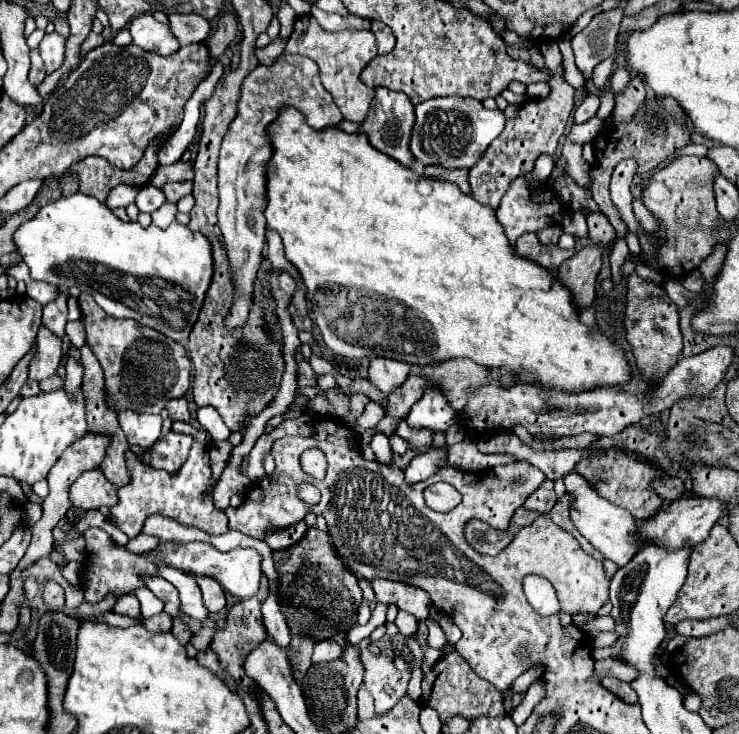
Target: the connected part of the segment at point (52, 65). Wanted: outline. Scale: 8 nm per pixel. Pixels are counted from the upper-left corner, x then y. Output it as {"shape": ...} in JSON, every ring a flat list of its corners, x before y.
{"shape":[[57,32,47,34,39,44,39,54,41,54,43,62,45,62,47,74,55,72,65,62,65,38,61,34,57,34]]}

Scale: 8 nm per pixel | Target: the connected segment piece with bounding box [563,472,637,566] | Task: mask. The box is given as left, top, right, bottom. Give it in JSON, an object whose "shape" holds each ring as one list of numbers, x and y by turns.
{"shape":[[577,472,565,474,565,476,563,476,563,482,565,482,567,494,569,494,569,498,571,498,571,508,569,508,569,512,571,512,571,522,575,524,575,528,577,528,605,558,611,558,617,566,625,566,625,564,629,562,629,558,633,558,633,554,637,552,635,546,631,546,631,530,635,530,633,526,635,526,637,520,635,520,627,510,623,510,623,508,619,508,619,506,607,502,605,498,601,498,601,496,595,492,595,488,593,488,583,476,579,476]]}

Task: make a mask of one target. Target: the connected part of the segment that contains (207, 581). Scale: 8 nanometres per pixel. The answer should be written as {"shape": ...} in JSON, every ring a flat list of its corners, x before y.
{"shape":[[208,576,197,578,205,606,210,613,217,613,226,607,225,592,221,585]]}

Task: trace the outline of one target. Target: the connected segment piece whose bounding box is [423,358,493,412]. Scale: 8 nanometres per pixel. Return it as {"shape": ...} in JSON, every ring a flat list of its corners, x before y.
{"shape":[[457,358,441,362,439,366,425,366,423,374,429,380,439,380,447,400,451,402,453,410,459,412,467,404,469,390,477,390,479,386,487,386,493,380,493,370,487,366,477,366,469,358]]}

